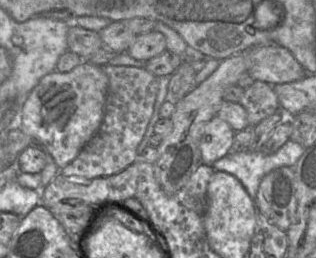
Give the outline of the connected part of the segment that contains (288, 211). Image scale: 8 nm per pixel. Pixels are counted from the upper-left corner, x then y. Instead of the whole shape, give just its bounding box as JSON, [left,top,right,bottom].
[254,167,297,232]

